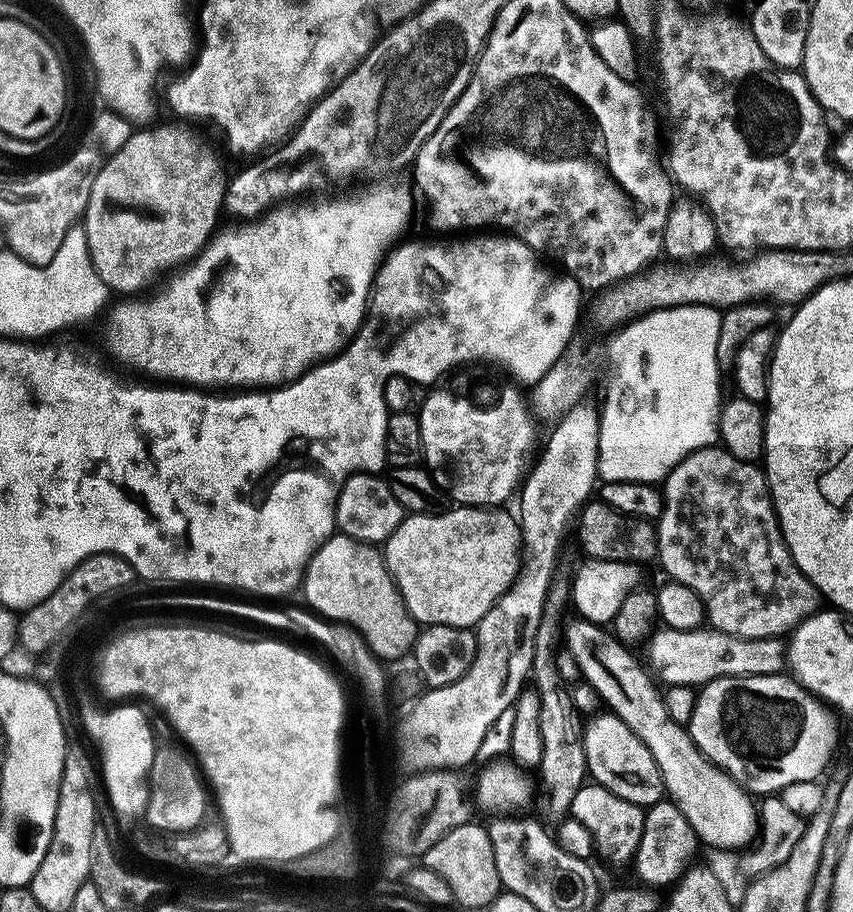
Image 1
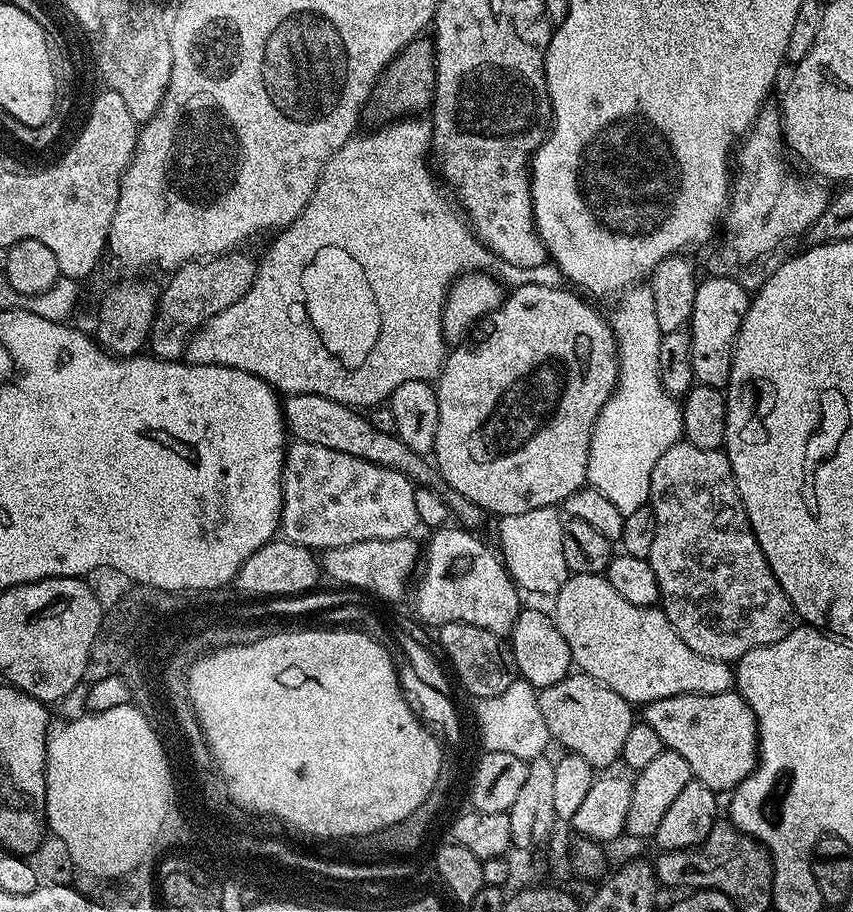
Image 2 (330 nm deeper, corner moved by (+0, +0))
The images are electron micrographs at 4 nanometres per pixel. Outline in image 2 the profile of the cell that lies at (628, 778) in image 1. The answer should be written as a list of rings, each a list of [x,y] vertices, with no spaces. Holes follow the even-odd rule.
[[[570,674],[554,686],[539,689],[538,695],[548,735],[561,744],[561,749],[584,758],[595,770],[611,769],[608,767],[620,760],[626,734],[630,734],[634,723],[634,708],[628,701],[593,676],[583,674]]]

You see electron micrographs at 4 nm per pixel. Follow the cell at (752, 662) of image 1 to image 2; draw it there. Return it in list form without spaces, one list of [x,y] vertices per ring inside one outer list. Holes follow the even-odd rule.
[[[569,575],[562,590],[556,592],[554,603],[550,615],[570,646],[573,665],[633,706],[682,694],[713,696],[733,691],[734,672],[725,661],[694,654],[678,638],[678,630],[670,626],[663,610],[626,602],[603,575]]]

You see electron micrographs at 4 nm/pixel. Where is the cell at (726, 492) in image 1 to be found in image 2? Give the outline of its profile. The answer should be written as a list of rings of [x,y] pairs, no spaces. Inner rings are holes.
[[[687,442],[670,446],[658,462],[650,478],[650,506],[654,510],[654,546],[650,546],[648,561],[658,578],[659,607],[666,614],[670,626],[678,630],[678,638],[702,654],[702,658],[735,662],[758,646],[770,646],[794,627],[794,613],[786,590],[774,578],[754,538],[738,486],[734,482],[728,453],[719,450],[702,450]]]

